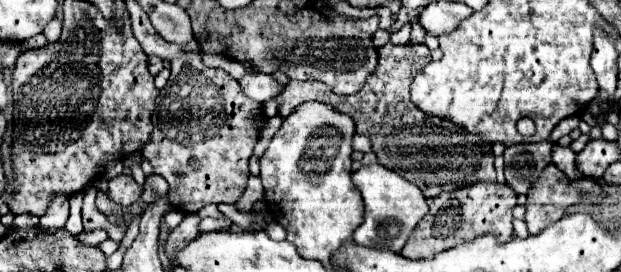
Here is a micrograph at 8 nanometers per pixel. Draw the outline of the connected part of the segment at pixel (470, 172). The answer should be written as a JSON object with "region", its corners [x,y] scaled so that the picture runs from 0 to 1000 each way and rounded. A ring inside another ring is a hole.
{"region":[[[625,154],[622,169],[609,176],[609,243],[599,265],[599,279],[589,287],[589,309],[573,346],[544,353],[522,301],[506,301],[506,294],[470,301],[467,294],[464,324],[457,331],[457,353],[444,360],[448,368],[448,419],[454,434],[461,434],[483,382],[499,375],[499,368],[522,375],[522,382],[541,397],[544,412],[560,419],[573,456],[573,493],[596,507],[599,559],[605,566],[609,603],[615,603],[618,618],[628,618],[631,632],[644,640],[657,669],[680,691],[686,728],[705,721],[709,706],[734,699],[741,684],[754,684],[754,676],[763,676],[773,662],[795,669],[799,625],[795,625],[792,537],[786,522],[773,515],[773,500],[760,493],[760,537],[757,544],[744,544],[744,537],[692,544],[692,537],[686,537],[686,522],[692,522],[696,507],[709,507],[709,500],[699,500],[696,485],[738,485],[738,478],[744,478],[741,463],[734,463],[725,441],[683,419],[660,368],[660,309],[663,309],[667,279],[692,221],[696,221],[696,206],[692,206],[689,169],[676,169],[676,162],[634,169]],[[667,485],[692,485],[692,493],[667,500]],[[667,515],[670,515],[670,529],[676,522],[673,544],[667,544]]]}

